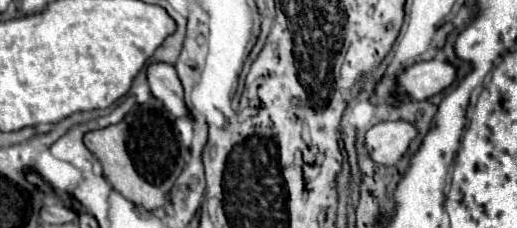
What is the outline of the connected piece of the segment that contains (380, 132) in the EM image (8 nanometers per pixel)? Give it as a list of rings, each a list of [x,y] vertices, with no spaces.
[[[386,121],[366,133],[366,145],[376,163],[394,165],[406,155],[416,135],[416,125],[410,121]]]

